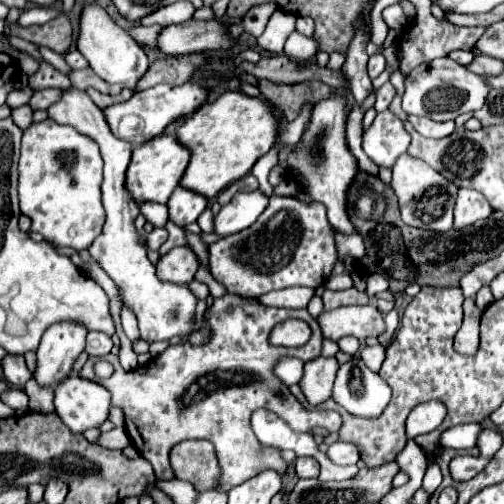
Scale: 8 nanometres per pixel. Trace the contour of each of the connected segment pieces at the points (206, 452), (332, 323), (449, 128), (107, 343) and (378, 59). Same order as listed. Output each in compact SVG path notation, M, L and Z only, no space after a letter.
M187 440L171 450L171 468L175 478L191 482L195 490L217 490L221 486L219 460L207 440Z
M375 304L345 306L339 310L323 312L317 322L323 330L323 336L335 342L343 336L355 336L359 342L365 342L365 338L379 338L385 332L383 312Z
M409 116L413 128L425 138L445 138L455 132L455 122L431 122L429 118Z
M89 332L87 334L87 348L85 348L87 354L101 358L101 356L109 354L111 348L113 348L113 342L107 334L103 334L103 332Z
M375 54L369 58L369 64L367 64L367 70L369 70L369 78L377 78L383 70L385 70L385 58L383 54Z

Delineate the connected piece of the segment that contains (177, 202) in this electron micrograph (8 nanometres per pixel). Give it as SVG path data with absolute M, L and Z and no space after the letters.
M177 186L167 202L169 218L177 226L187 226L201 216L201 212L207 208L207 204L209 204L209 200L203 198L203 194L195 194L193 190Z

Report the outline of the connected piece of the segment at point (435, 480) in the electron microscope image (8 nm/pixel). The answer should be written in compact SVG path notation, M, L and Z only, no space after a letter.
M431 464L426 470L425 476L423 478L423 488L433 494L437 490L437 486L441 484L443 480L443 475L441 469L436 464Z

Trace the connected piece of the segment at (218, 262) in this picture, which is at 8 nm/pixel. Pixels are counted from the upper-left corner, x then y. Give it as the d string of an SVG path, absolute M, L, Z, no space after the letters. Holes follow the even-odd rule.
M271 196L267 210L259 216L255 226L225 236L209 246L211 276L221 282L227 292L239 294L241 298L259 298L271 290L289 286L323 286L339 260L333 230L325 212L327 208L319 202L305 204L293 196ZM245 240L247 260L241 258Z

